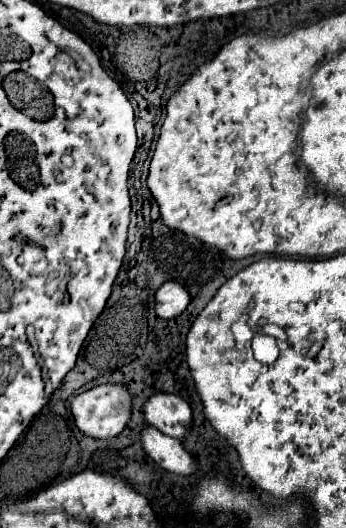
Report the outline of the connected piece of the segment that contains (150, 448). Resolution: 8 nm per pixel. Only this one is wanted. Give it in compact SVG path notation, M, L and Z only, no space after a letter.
M152 426L142 432L142 446L144 452L168 472L178 476L192 476L198 472L198 462L184 450L182 442L162 434Z

